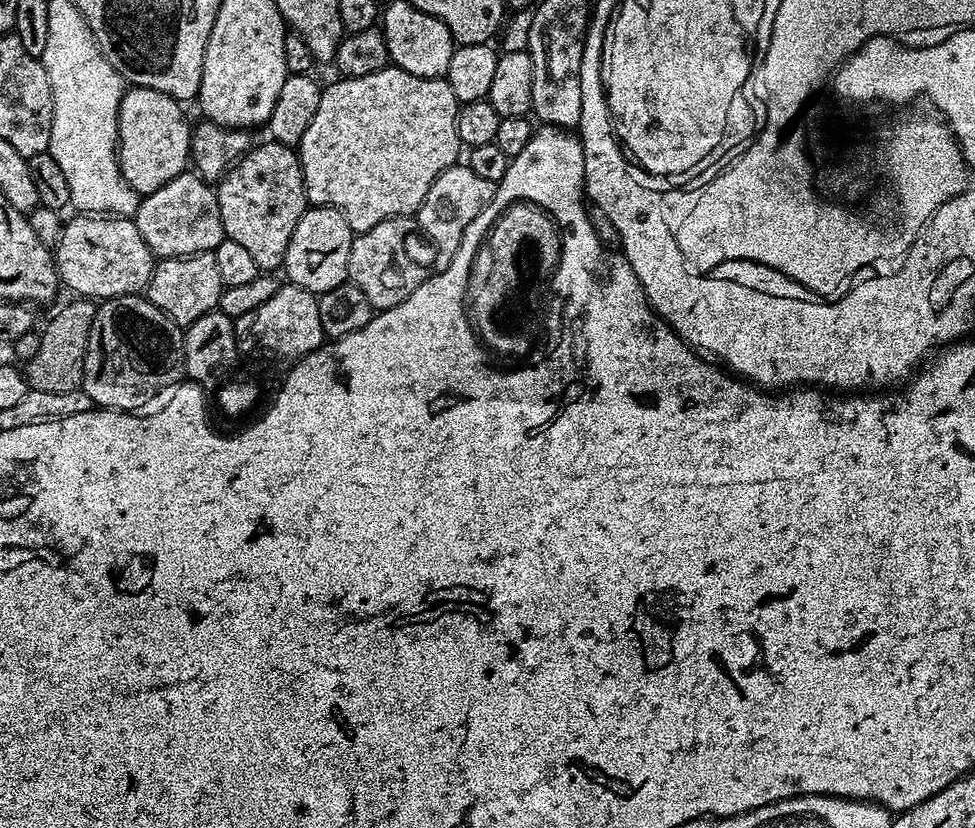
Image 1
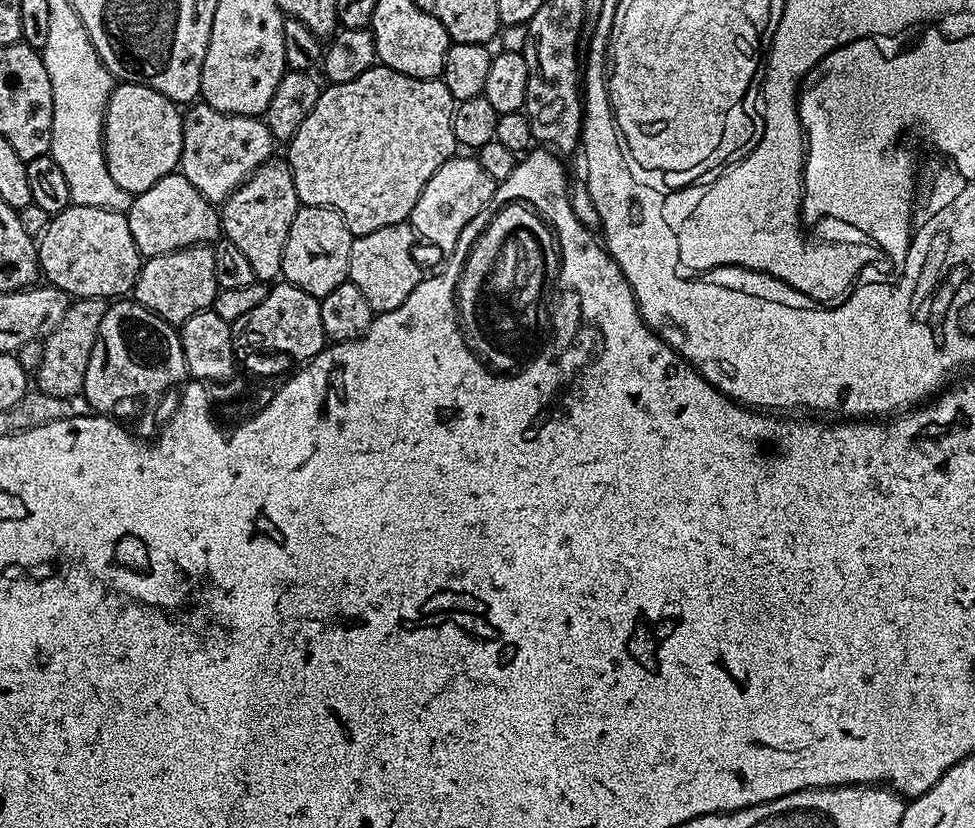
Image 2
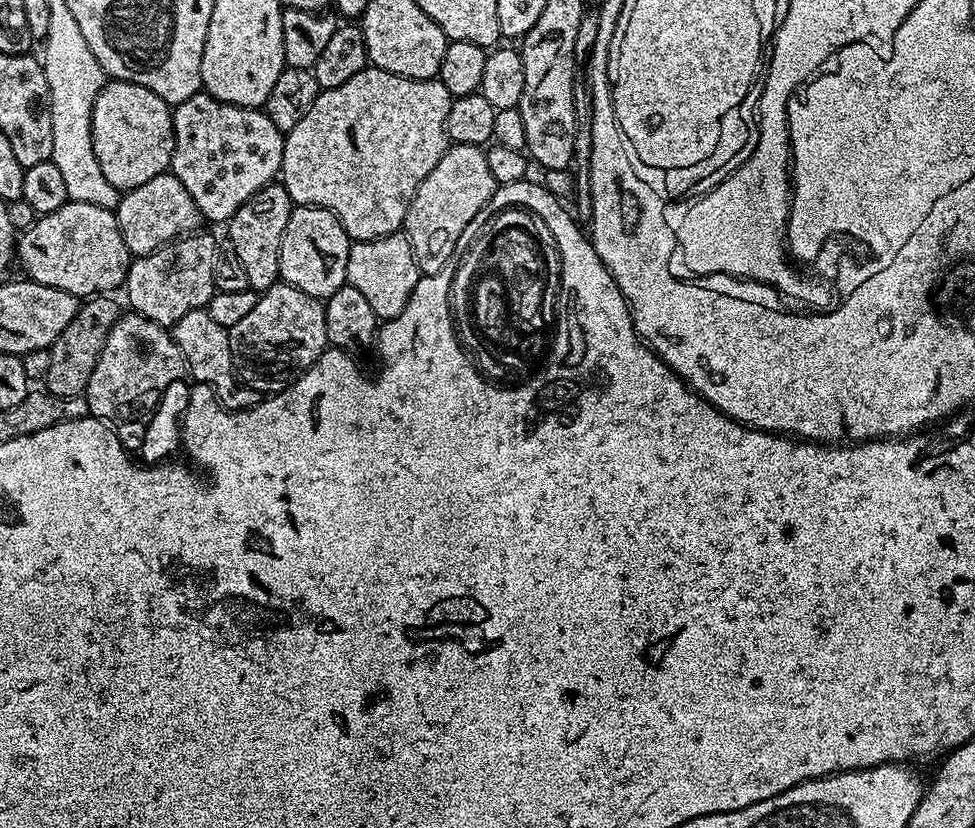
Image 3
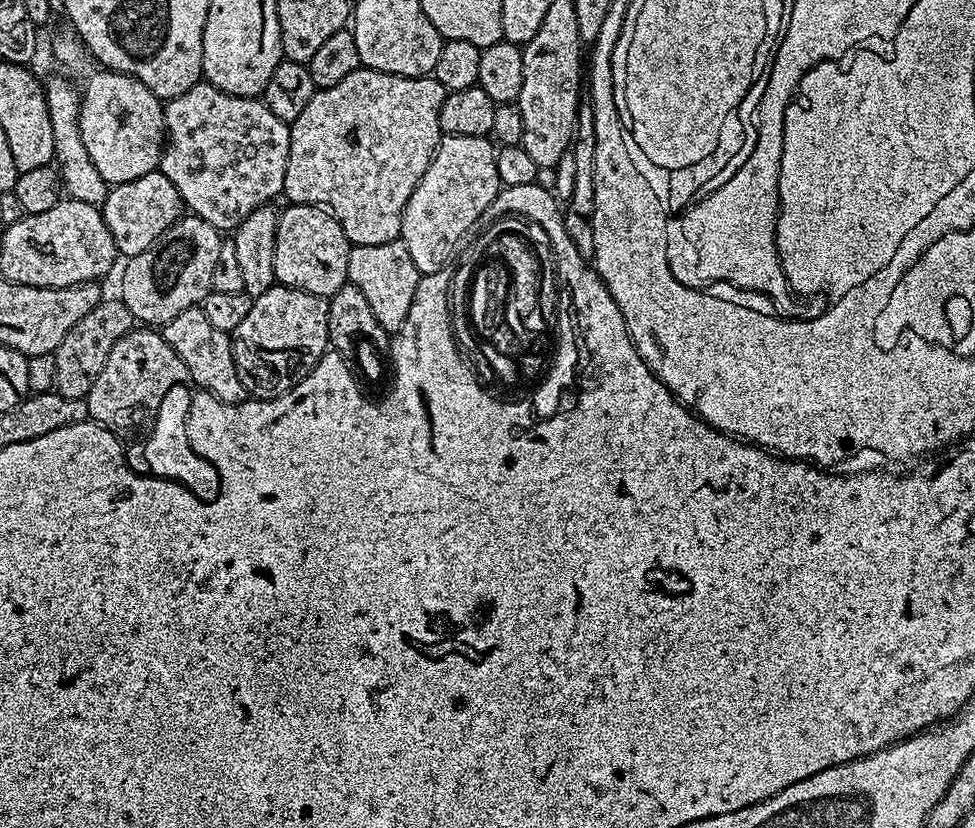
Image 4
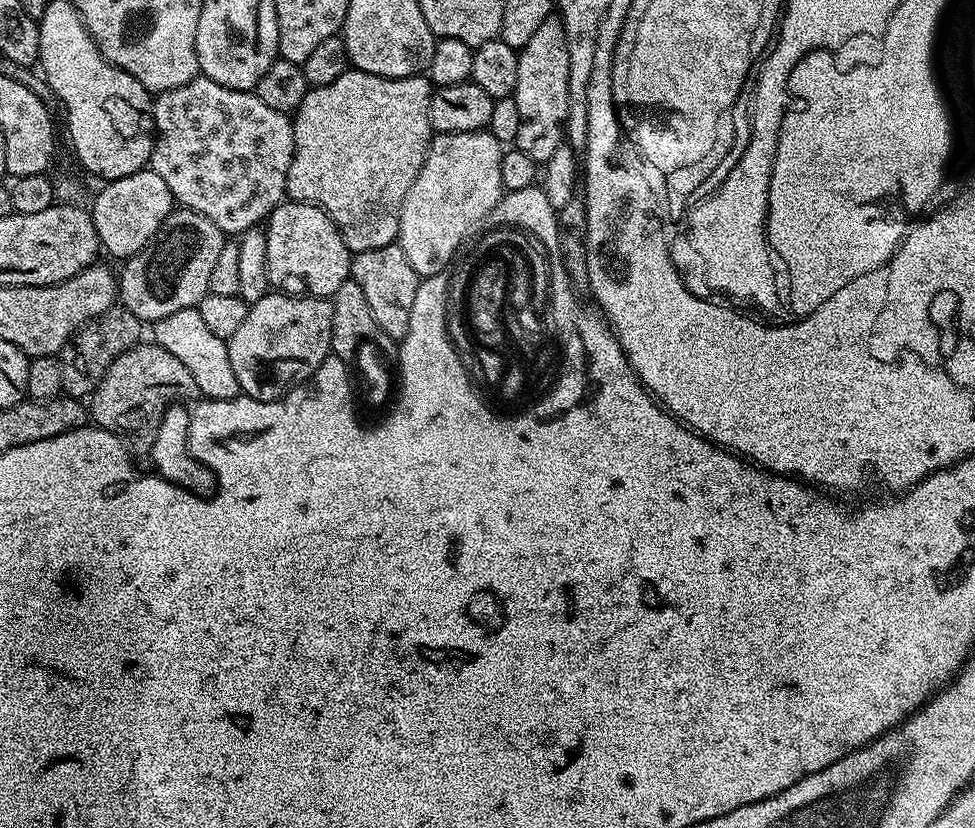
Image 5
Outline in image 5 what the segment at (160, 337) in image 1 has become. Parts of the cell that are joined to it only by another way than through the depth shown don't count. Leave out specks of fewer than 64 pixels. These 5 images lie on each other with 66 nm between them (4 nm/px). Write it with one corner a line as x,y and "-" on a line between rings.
141,342
114,358
110,370
106,370
102,382
98,382
90,397
90,416
95,427
104,428
107,432
144,432
147,428
157,427
173,401
192,402
197,396
190,370
186,370
174,354
162,350
162,346
155,342

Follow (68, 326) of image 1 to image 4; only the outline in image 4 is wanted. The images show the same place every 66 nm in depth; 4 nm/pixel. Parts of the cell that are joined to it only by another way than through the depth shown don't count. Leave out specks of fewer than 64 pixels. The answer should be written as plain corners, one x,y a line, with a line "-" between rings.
119,298
101,299
100,304
94,306
94,310
90,310
90,314
86,314
86,318
78,318
78,322
74,322
74,326
70,326
70,334
66,334
66,338
62,338
62,342
56,347
54,353
55,391
61,392
66,398
85,399
90,386
94,386
94,378
98,378
98,374
102,374
102,366
106,366
106,358
110,358
110,350
114,350
114,342
118,342
118,338
131,332
133,327
134,321
130,310
126,310
126,306

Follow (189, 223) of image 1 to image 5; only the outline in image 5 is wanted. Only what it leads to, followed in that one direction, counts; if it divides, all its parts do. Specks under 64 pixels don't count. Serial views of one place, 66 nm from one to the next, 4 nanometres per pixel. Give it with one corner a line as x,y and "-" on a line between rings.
146,167
134,174
126,174
126,178
107,181
103,187
96,201
90,204
94,230
98,230
101,249
119,258
138,254
138,250
142,250
156,237
156,231
174,210
170,186
166,186
166,182
158,178
151,167

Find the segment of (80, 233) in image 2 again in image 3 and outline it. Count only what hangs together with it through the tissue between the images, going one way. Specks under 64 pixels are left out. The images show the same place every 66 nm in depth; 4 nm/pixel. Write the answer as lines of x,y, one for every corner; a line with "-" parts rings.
71,201
50,214
40,216
36,225
27,228
18,240
18,264
24,267
23,275
42,286
54,286
66,290
77,298
91,298
101,294
112,294
128,277
130,253
122,238
115,211
90,202

